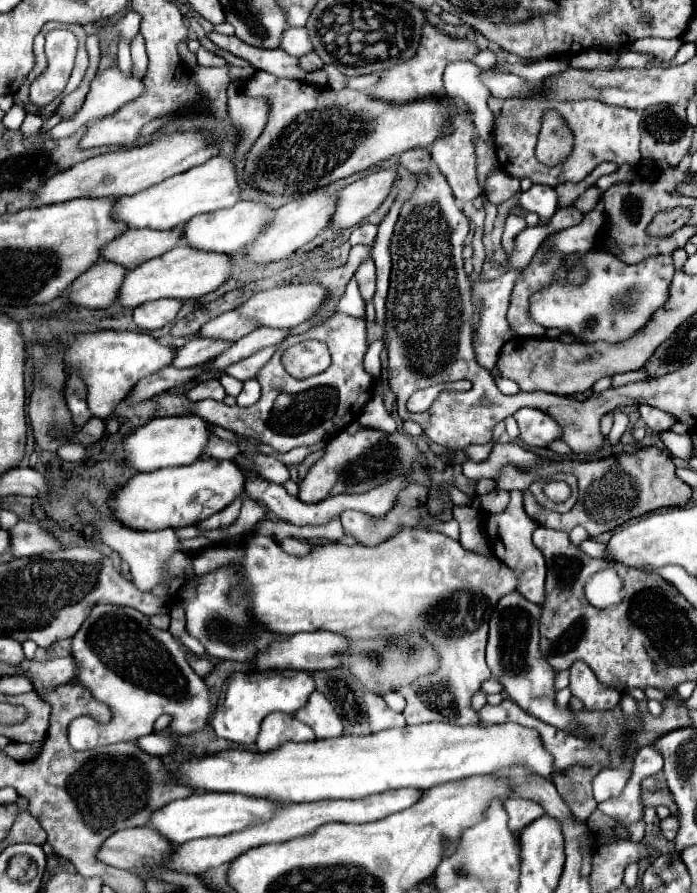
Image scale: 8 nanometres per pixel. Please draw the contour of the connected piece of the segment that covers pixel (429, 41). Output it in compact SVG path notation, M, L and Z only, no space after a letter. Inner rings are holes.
M425 21L417 53L413 57L397 63L397 65L389 67L389 69L377 71L379 81L369 91L369 95L373 99L379 99L379 101L385 101L385 103L391 103L391 105L405 105L405 103L413 103L413 101L421 101L421 99L443 101L447 97L445 87L443 87L445 67L449 63L455 63L455 61L473 61L473 57L477 53L479 53L479 47L475 43L471 43L469 39L451 37L451 35L439 31L429 21Z

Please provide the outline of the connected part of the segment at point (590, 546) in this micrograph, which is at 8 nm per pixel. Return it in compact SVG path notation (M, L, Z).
M585 539L579 549L589 555L589 557L603 557L605 555L605 545L603 543L597 543L595 539Z

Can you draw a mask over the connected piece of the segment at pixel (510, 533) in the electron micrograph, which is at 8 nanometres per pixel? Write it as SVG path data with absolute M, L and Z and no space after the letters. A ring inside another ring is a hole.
M511 491L511 501L507 505L507 509L499 515L499 517L491 517L489 519L489 527L487 527L487 535L493 541L493 553L495 557L509 565L511 571L515 571L519 575L519 585L517 585L517 591L527 597L529 601L541 605L543 599L545 599L545 559L541 555L541 551L531 543L531 533L533 529L537 527L535 521L529 519L529 515L525 513L523 509L523 493L521 491ZM499 543L499 545L495 545ZM503 543L503 545L501 545ZM503 549L503 551L501 551Z

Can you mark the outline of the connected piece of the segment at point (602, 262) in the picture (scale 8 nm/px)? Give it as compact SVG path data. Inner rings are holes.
M601 249L589 251L585 257L581 257L583 265L589 271L589 277L583 285L573 287L569 283L559 283L559 275L557 281L553 285L549 285L547 289L537 291L531 297L531 317L549 329L561 329L567 335L583 341L583 343L597 343L597 341L605 341L605 343L623 343L627 339L631 339L639 329L643 329L649 319L653 317L653 313L657 309L661 309L667 303L669 297L669 285L675 273L673 267L673 257L671 255L655 255L655 257L647 257L641 263L635 265L625 265L621 261L617 261L617 257L613 257L611 253L605 253Z

